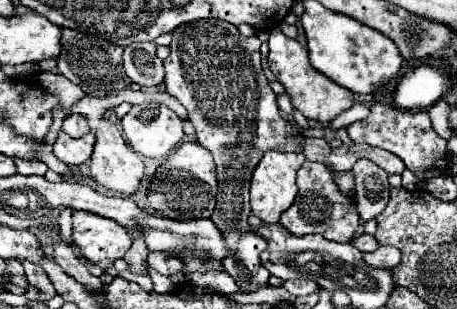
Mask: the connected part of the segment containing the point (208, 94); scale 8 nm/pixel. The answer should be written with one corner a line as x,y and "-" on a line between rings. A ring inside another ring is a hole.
192,21
180,25
170,43
170,57
164,59
166,93
176,97
188,111
188,119
196,129
198,143
210,149
218,169
218,197
212,213
212,223
220,229
230,255
222,259
224,271
252,293
268,283
270,273
260,263
260,253
268,247
268,239
254,233
248,215
248,189
252,169
266,151
300,151
300,141
294,139
294,129
282,115
276,103
276,93
260,65
260,39
244,37
224,21

